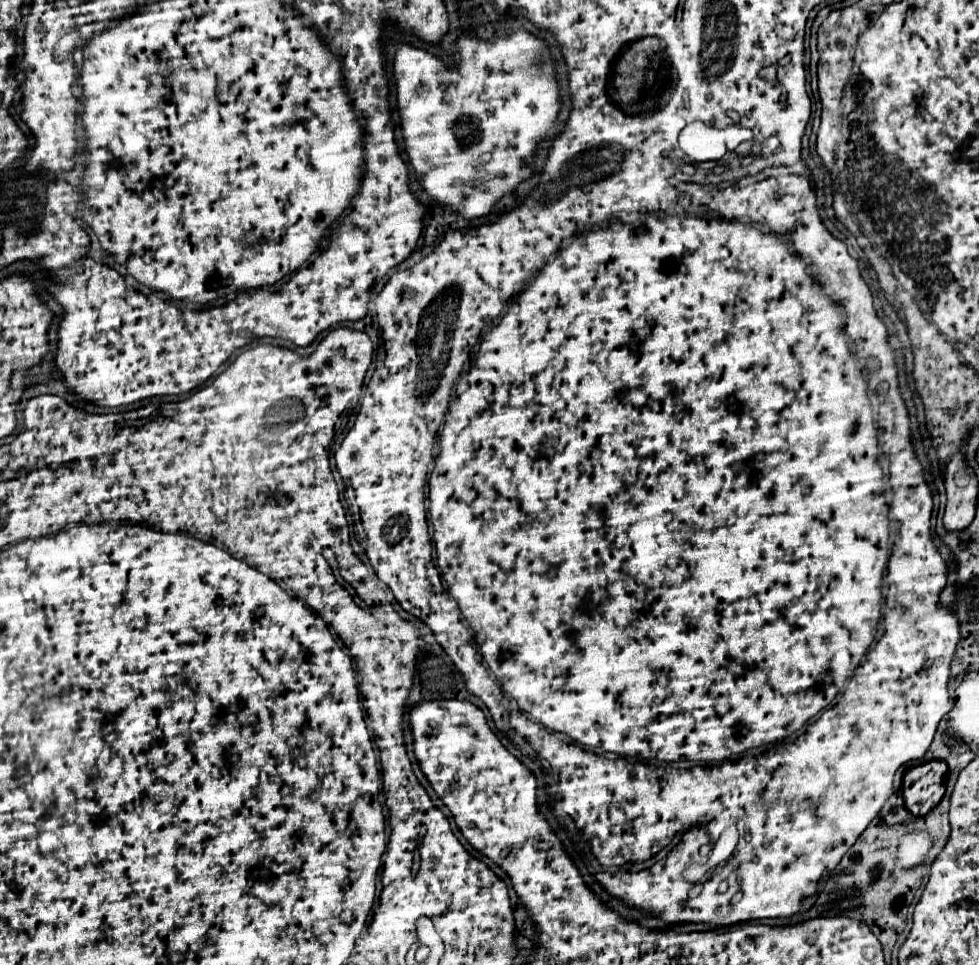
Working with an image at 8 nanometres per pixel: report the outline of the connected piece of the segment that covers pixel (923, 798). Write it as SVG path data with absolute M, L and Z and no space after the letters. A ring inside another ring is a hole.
M928 761L910 767L902 779L902 795L906 809L916 817L932 811L944 795L944 777L944 761Z

